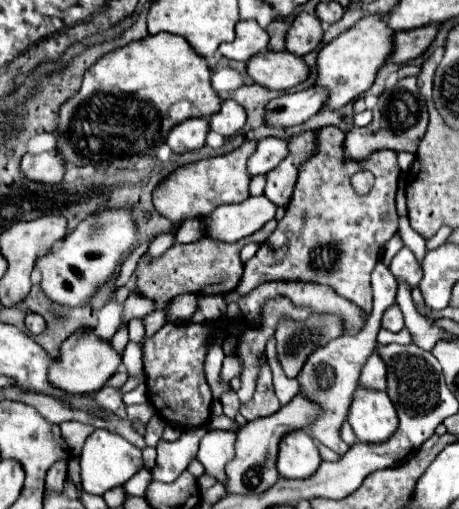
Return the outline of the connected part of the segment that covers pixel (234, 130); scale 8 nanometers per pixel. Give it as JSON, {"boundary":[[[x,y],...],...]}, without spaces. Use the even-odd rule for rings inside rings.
{"boundary":[[[224,100],[220,112],[210,116],[210,130],[222,134],[224,138],[230,138],[238,134],[238,130],[246,122],[246,112],[236,100]]]}

